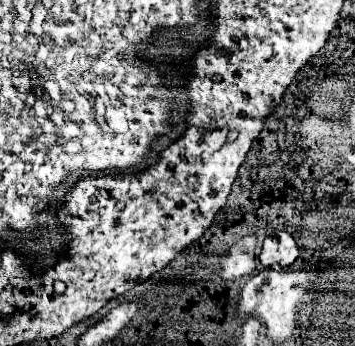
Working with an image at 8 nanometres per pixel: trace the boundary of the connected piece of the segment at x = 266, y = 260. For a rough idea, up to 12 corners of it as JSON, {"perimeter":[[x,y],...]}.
{"perimeter":[[286,231],[264,239],[260,263],[288,267],[298,259],[298,243]]}

